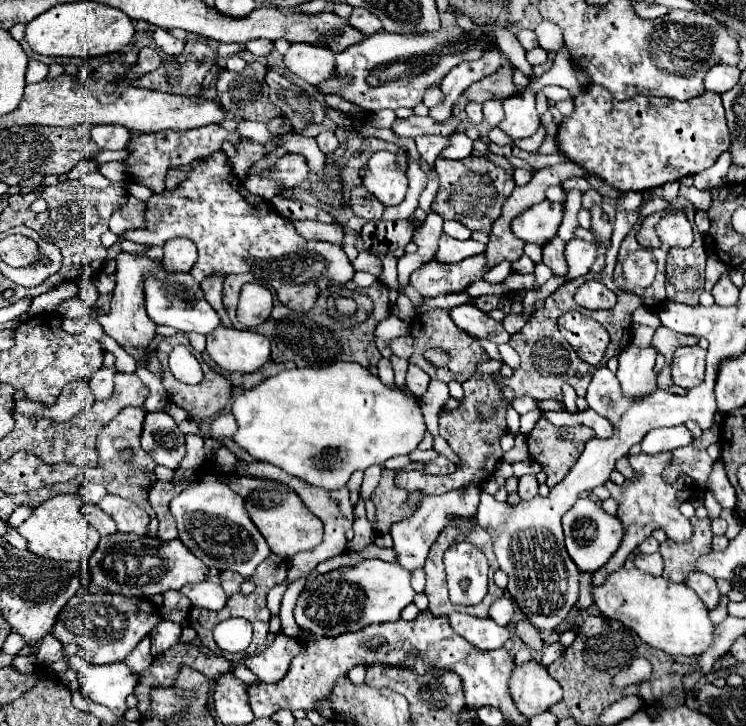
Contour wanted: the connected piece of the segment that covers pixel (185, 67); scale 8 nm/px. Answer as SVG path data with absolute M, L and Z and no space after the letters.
M188 42L180 56L162 54L162 64L136 80L138 86L180 96L198 96L216 52L204 42Z

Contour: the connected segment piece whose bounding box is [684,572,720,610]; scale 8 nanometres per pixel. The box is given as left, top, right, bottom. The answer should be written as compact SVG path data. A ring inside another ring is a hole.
M690 572L684 580L706 604L708 610L716 608L716 604L720 602L720 592L716 588L716 580L712 580L708 574L700 574L700 572Z

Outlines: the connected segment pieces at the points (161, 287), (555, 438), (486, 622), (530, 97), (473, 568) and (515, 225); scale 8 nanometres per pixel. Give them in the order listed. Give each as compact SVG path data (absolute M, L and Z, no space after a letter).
M160 270L156 276L150 276L144 282L146 294L146 310L152 322L162 326L172 326L180 332L196 332L196 334L212 334L220 326L220 318L216 310L206 302L200 284L192 280L190 274L168 274Z
M540 418L534 430L528 434L530 458L542 464L544 472L548 474L546 484L550 488L554 488L568 474L584 450L586 440L594 436L594 432L586 426L576 426L572 440L562 440L560 434L562 432L544 418Z
M452 614L452 628L456 634L466 638L470 644L482 650L502 648L510 640L510 630L498 626L492 618L474 618L468 614Z
M528 86L524 92L504 100L506 118L502 120L500 130L504 130L512 138L532 136L540 128L540 116L536 112L534 96L536 96L534 86Z
M460 542L444 554L452 604L476 605L488 592L486 556L470 542Z
M544 200L518 214L512 220L512 232L524 242L544 246L548 240L556 236L556 230L562 222L562 212L562 204Z

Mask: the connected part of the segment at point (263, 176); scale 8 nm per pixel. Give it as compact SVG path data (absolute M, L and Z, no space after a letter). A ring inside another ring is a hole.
M284 154L276 160L272 170L264 170L260 174L252 174L244 178L244 186L262 196L264 200L272 200L282 190L300 186L308 180L308 164L300 154Z

